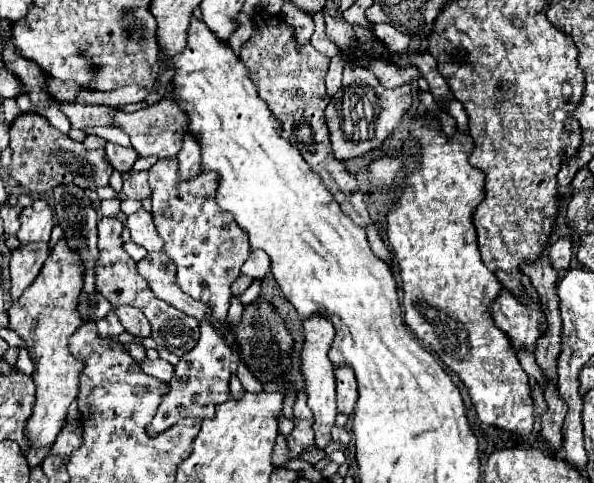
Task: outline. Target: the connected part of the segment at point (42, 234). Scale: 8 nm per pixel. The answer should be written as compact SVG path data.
M34 200L34 204L30 208L24 208L20 212L20 222L22 222L22 226L20 226L16 238L22 244L50 240L54 216L52 216L52 208L48 206L46 200Z

